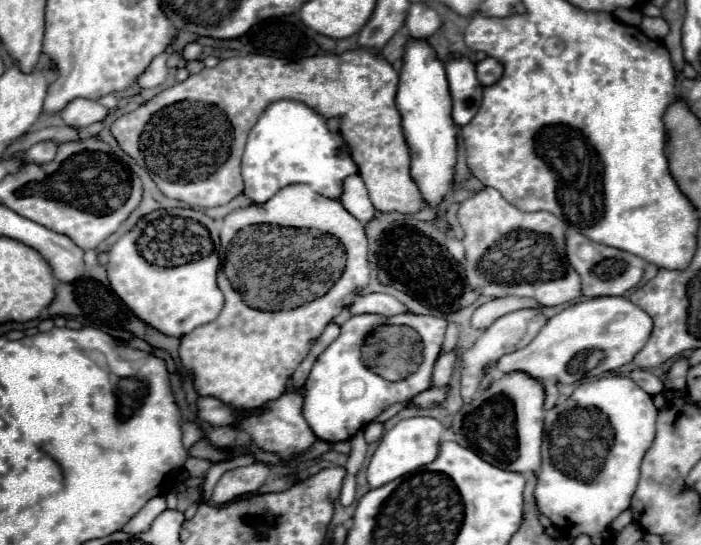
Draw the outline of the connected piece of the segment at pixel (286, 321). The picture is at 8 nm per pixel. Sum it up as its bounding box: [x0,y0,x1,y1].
[179,184,369,408]

